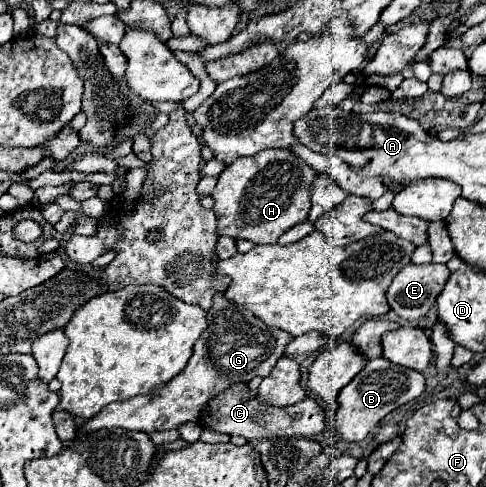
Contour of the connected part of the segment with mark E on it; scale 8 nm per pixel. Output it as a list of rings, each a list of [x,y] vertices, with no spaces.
[[[409,264],[391,282],[387,302],[391,310],[405,320],[423,318],[435,304],[447,278],[449,270],[445,264]]]

